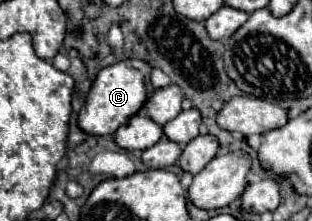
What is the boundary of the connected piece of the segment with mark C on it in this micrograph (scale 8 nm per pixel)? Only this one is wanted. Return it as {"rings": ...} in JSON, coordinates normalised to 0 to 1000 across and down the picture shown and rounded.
{"rings":[[[401,267],[317,321],[272,475],[253,502],[253,575],[285,611],[362,611],[394,557],[407,557],[471,457],[471,339],[484,294],[452,267]]]}

